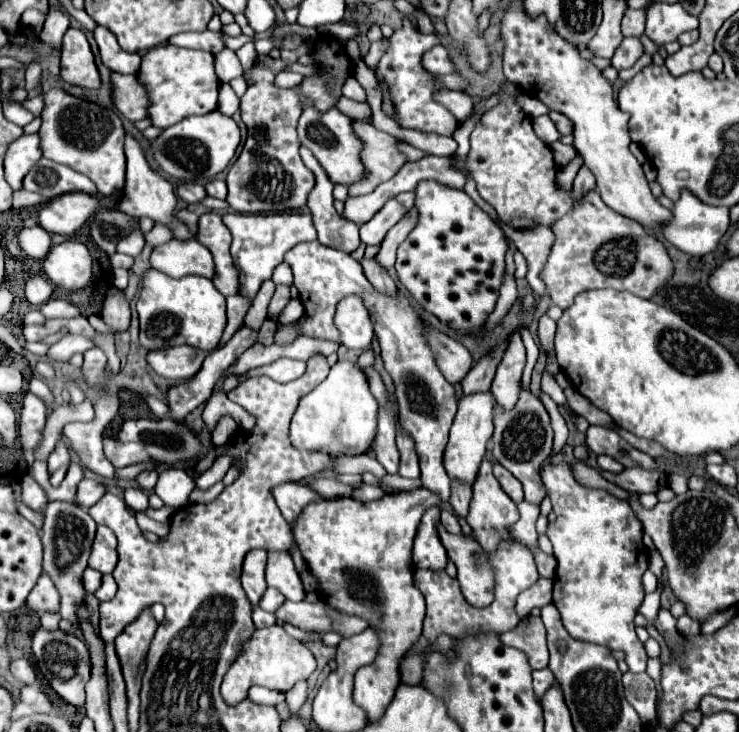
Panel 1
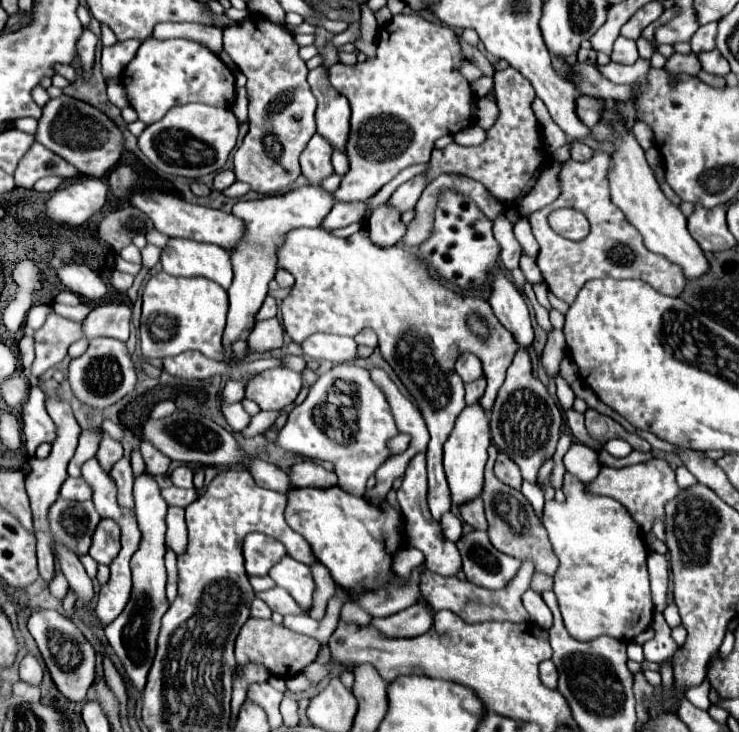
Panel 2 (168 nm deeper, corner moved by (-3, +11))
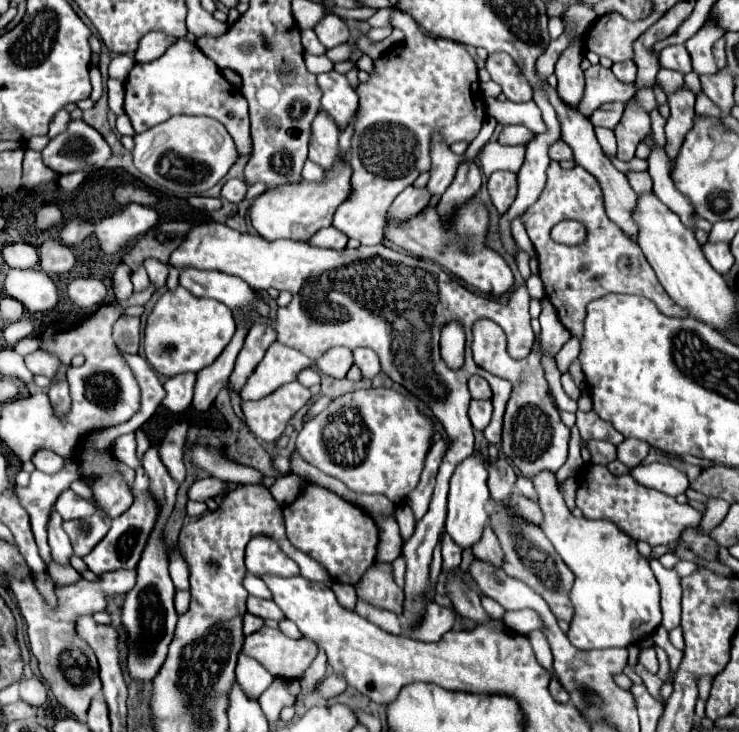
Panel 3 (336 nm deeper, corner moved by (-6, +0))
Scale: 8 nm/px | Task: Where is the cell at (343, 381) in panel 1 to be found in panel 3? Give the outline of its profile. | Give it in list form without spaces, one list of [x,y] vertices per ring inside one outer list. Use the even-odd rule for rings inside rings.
[[[362,388],[334,398],[326,410],[308,420],[298,432],[296,454],[342,480],[352,492],[384,494],[400,504],[420,480],[432,434],[432,420],[420,414],[408,396],[390,388]]]

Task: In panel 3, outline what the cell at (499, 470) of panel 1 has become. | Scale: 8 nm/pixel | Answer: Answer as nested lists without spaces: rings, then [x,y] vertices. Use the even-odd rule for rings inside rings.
[[[496,460],[494,464],[486,464],[488,468],[488,488],[494,500],[508,500],[512,496],[516,484],[516,472],[506,460]]]

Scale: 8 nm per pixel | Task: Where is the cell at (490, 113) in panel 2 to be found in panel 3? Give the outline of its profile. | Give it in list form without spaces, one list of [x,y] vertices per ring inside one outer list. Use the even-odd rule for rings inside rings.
[[[504,126],[502,132],[498,134],[498,142],[500,144],[528,144],[536,134],[532,130],[528,130],[526,126]]]

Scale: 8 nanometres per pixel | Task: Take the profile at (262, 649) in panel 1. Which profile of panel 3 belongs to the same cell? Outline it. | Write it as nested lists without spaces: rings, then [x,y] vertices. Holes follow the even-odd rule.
[[[260,628],[246,636],[242,654],[258,660],[272,676],[284,680],[300,678],[316,658],[316,644],[308,638],[292,640],[278,628]]]

